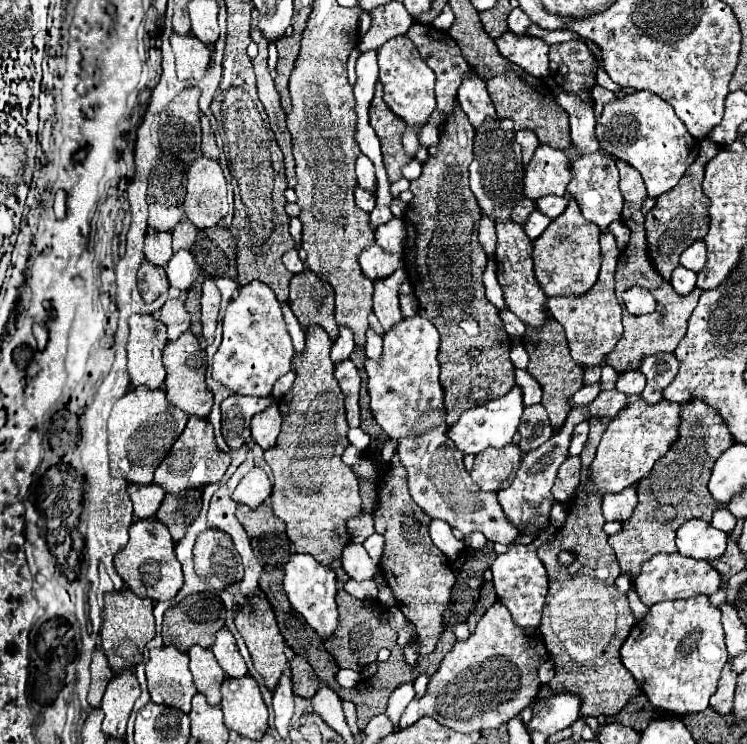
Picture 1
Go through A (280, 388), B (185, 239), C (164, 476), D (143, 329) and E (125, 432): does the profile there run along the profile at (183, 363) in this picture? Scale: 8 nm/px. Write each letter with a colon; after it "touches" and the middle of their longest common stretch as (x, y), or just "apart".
A: apart
B: apart
C: touches (198, 416)
D: touches (163, 365)
E: touches (173, 405)

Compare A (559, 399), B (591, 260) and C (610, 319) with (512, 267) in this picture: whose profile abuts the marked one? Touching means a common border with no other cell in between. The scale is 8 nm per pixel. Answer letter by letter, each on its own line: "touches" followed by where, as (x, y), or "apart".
A: touches (539, 327)
B: touches (534, 272)
C: touches (546, 307)

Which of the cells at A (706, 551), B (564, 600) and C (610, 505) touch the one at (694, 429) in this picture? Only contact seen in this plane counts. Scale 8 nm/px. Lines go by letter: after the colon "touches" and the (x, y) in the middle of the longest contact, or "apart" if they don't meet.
A: touches (682, 524)
B: touches (615, 554)
C: touches (635, 505)

